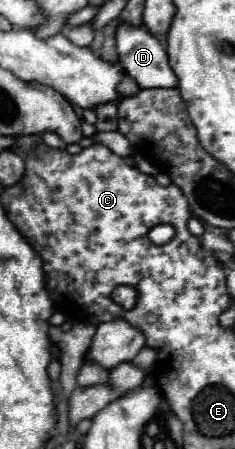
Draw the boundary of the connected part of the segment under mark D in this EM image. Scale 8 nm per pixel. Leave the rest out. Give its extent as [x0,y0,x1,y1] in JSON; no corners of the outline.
[117,23,177,89]

